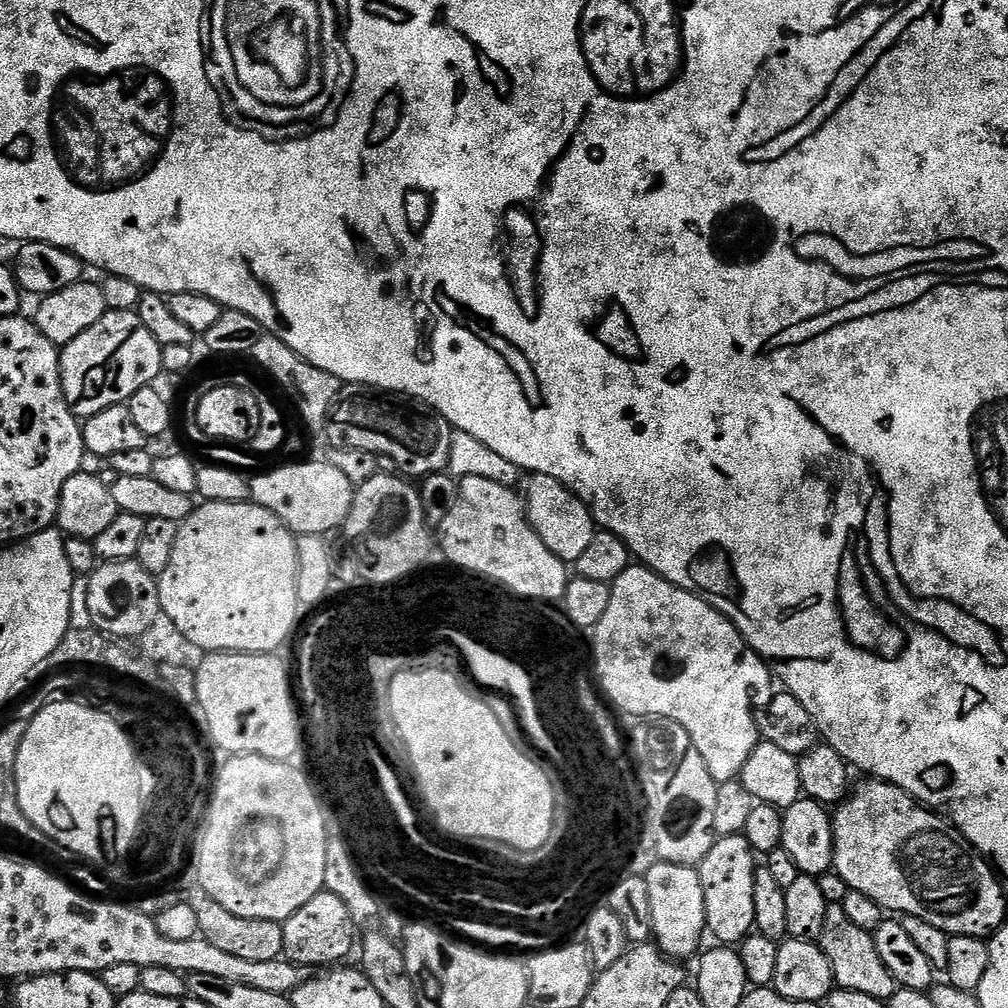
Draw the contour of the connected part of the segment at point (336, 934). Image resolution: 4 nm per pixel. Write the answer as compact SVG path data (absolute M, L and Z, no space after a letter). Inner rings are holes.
M322 891L315 895L306 905L282 924L283 928L283 957L293 964L306 966L332 966L341 963L355 949L358 932L350 917L345 902L332 892Z

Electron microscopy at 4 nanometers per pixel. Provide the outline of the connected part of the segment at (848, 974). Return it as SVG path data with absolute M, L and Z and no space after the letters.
M829 904L826 922L822 926L819 938L820 949L830 958L832 979L839 987L846 990L858 990L858 994L870 994L870 998L878 998L887 1002L896 993L896 980L886 970L886 962L882 962L882 954L878 954L876 937L871 932L854 926L850 918L846 918L846 910L839 904Z

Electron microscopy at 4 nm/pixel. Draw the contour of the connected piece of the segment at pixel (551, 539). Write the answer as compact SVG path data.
M532 474L527 480L526 511L530 526L538 534L538 538L542 538L542 542L546 542L549 550L560 560L575 562L582 558L586 545L598 530L598 525L592 518L592 511L565 484L554 478Z

